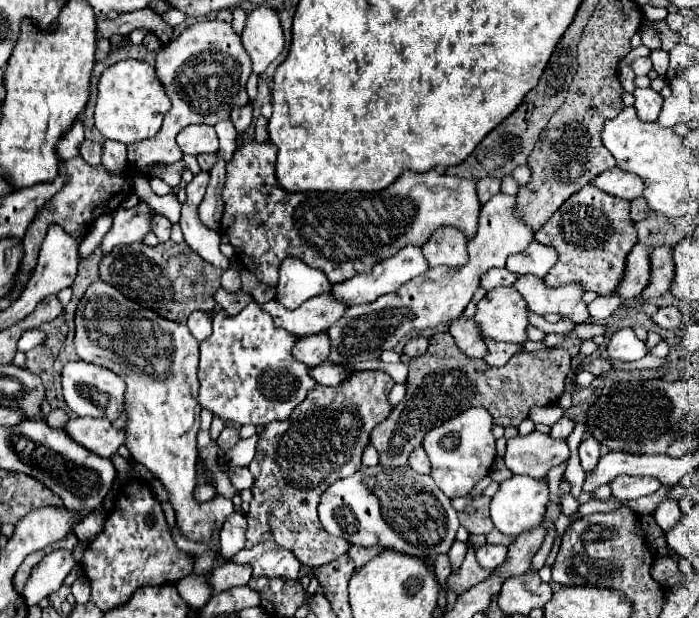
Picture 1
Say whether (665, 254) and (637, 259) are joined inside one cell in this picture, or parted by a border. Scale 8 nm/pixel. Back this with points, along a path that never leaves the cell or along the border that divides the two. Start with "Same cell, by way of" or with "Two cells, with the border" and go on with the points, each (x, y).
Two cells, with the border (632, 303), (633, 300), (638, 295), (640, 295), (642, 291), (644, 291), (645, 286), (648, 284), (651, 273), (649, 268), (650, 251)

